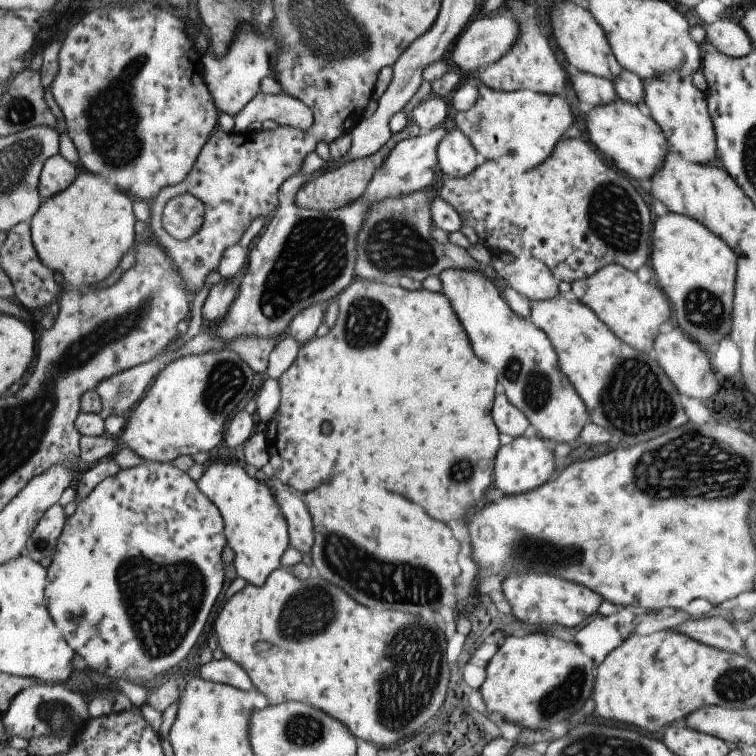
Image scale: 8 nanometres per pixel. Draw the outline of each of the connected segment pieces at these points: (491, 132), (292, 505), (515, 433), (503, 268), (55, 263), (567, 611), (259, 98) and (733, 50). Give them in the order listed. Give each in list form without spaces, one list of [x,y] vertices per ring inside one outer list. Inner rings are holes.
[[[479,79],[479,100],[467,112],[456,112],[456,126],[471,140],[482,161],[494,161],[514,173],[539,168],[561,142],[563,132],[573,126],[573,110],[564,96],[539,94],[529,89],[511,92],[491,90]]]
[[[282,483],[284,486],[280,491],[275,492],[278,502],[283,506],[283,515],[287,516],[287,524],[290,525],[291,546],[295,546],[301,553],[311,554],[313,542],[315,542],[315,528],[313,528],[313,518],[303,502],[303,496],[295,496],[288,487],[289,484]]]
[[[502,390],[498,391],[493,410],[495,410],[494,422],[498,425],[499,431],[513,439],[523,436],[531,425],[529,418],[519,408],[513,406],[513,402],[509,402]]]
[[[492,256],[491,266],[522,297],[528,300],[551,300],[559,296],[559,280],[543,260],[515,259],[503,262]]]
[[[86,170],[80,172],[65,192],[45,200],[29,223],[41,262],[47,268],[63,268],[69,272],[69,280],[103,282],[119,266],[123,254],[137,244],[133,203],[127,193],[119,192],[105,178]]]
[[[513,574],[504,581],[504,596],[508,601],[517,623],[541,626],[541,624],[560,624],[574,627],[585,618],[598,614],[603,598],[597,592],[591,592],[587,586],[579,586],[575,582],[551,576],[551,574]]]
[[[259,92],[251,103],[243,108],[243,112],[234,117],[233,133],[243,135],[247,126],[251,126],[253,122],[268,121],[275,121],[282,126],[301,127],[303,132],[307,132],[315,124],[313,112],[305,102],[283,92],[275,96]]]
[[[725,18],[704,23],[701,27],[705,30],[709,44],[715,44],[715,48],[719,48],[719,52],[725,52],[728,57],[745,56],[755,48],[742,27]]]

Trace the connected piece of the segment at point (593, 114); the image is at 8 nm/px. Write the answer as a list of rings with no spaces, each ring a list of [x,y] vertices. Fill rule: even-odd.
[[[619,100],[597,106],[586,115],[586,129],[592,143],[599,148],[607,160],[616,168],[627,172],[627,176],[640,180],[645,186],[652,176],[660,171],[670,150],[666,132],[643,106]]]

